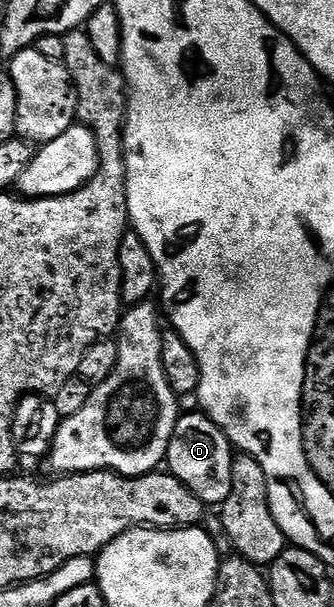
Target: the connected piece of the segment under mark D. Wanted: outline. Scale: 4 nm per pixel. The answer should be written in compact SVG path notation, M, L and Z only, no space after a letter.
M182 413L176 423L176 431L172 435L172 443L166 452L165 468L192 495L196 495L207 507L221 507L232 491L232 463L236 450L230 440L212 423L212 419L205 413Z

